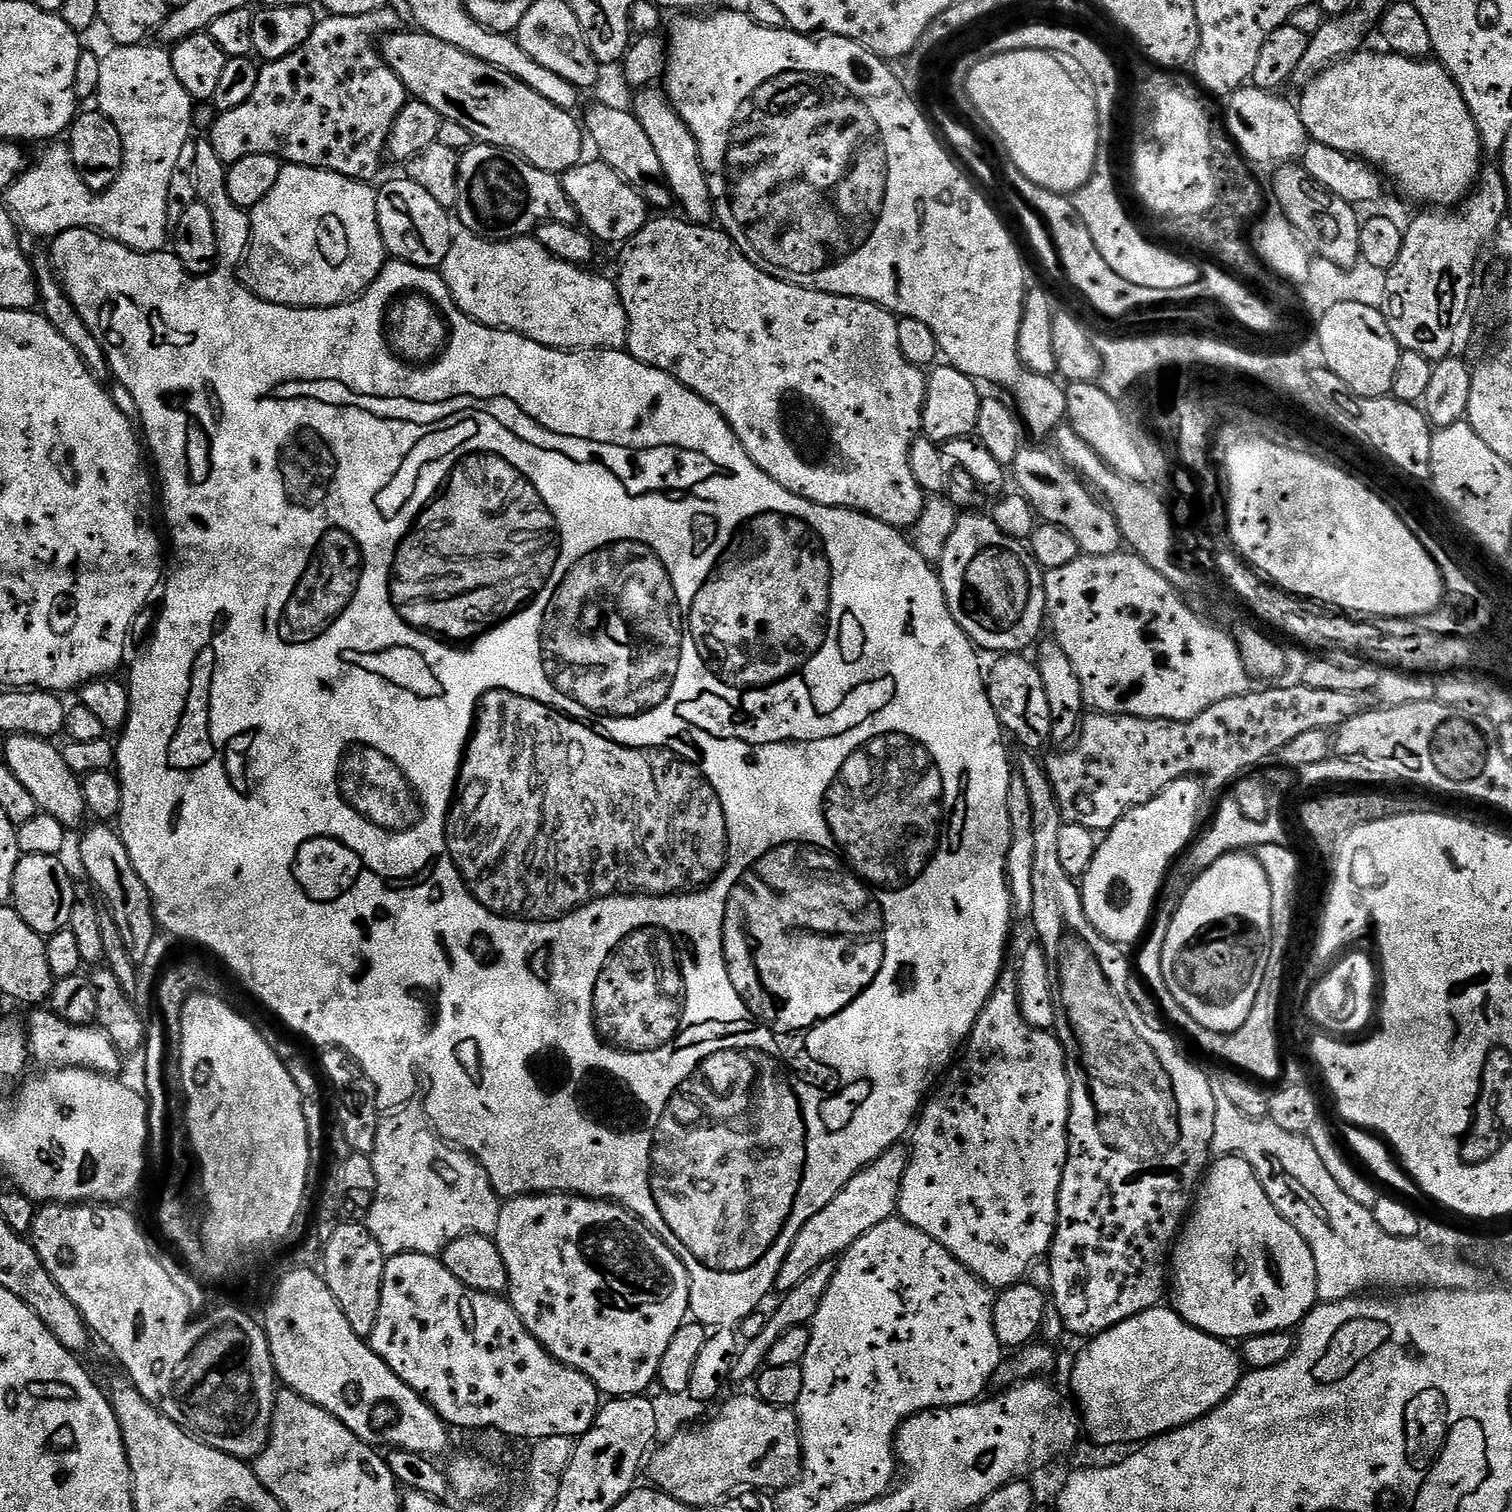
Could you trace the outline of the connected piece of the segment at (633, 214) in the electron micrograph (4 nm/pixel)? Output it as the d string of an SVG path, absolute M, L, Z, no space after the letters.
M603 162L588 163L578 163L569 172L563 173L566 198L570 198L579 223L597 241L605 240L608 244L616 244L615 246L623 245L648 223L648 204L644 201L643 195L631 184L627 184L610 165Z

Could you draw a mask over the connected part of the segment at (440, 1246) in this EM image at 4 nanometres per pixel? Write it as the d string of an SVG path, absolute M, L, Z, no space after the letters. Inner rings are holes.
M385 1115L370 1153L378 1186L366 1227L382 1246L385 1257L407 1252L439 1257L445 1246L459 1236L470 1232L496 1235L502 1200L493 1190L486 1170L463 1148L449 1144L420 1120Z

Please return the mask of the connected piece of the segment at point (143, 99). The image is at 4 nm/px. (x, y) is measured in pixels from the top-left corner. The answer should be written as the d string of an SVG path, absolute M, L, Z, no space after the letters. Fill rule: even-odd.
M151 43L142 44L122 44L119 46L109 47L108 53L100 56L100 69L98 70L98 90L94 97L99 111L103 112L106 118L110 118L110 122L114 122L114 126L118 126L118 134L122 134L122 146L124 147L124 165L118 174L118 178L104 192L95 192L90 190L90 186L86 186L86 182L82 182L82 178L78 174L78 170L72 163L65 163L65 168L60 172L60 160L56 156L44 156L40 161L33 163L25 168L23 174L14 181L7 190L6 203L9 212L18 221L19 227L24 228L28 232L33 232L36 236L48 236L47 238L55 238L62 235L66 230L74 230L75 228L88 228L92 232L99 232L101 236L109 240L117 240L118 243L133 248L135 252L162 252L165 251L166 245L170 240L170 229L168 226L168 199L170 198L170 178L174 178L174 166L178 166L178 157L182 155L182 146L186 146L186 142L193 135L192 133L192 107L194 101L192 95L186 90L186 86L182 86L182 82L178 82L178 74L174 74L174 62L172 61L172 53L166 47L151 48Z

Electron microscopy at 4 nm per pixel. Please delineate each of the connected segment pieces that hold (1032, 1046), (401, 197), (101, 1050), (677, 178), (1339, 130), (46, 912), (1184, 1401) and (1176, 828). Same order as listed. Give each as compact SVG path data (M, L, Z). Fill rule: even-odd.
M1001 975L1000 981L996 983L996 989L992 991L992 997L986 1002L978 1022L972 1027L972 1033L968 1035L966 1047L963 1049L964 1057L962 1057L962 1052L951 1071L943 1077L944 1085L942 1085L942 1080L939 1087L931 1093L927 1103L923 1105L922 1111L915 1121L914 1131L910 1136L912 1144L910 1143L910 1155L906 1174L902 1178L898 1205L899 1219L926 1234L930 1234L930 1238L934 1238L934 1242L938 1242L943 1248L950 1250L950 1254L955 1260L962 1262L962 1266L970 1269L983 1284L993 1290L1003 1290L1012 1284L1021 1283L1027 1277L1024 1275L1027 1274L1028 1267L1039 1256L1040 1259L1047 1257L1056 1233L1058 1190L1062 1186L1062 1170L1068 1157L1070 1082L1068 1081L1068 1064L1064 1060L1064 1048L1060 1045L1059 1036L1047 1028L1035 1028L1026 1020L1020 1009L1020 989L1017 987L1017 977L1008 975Z
M407 178L379 185L376 209L382 242L389 257L405 260L419 268L439 269L454 239L452 224L448 221L449 209L434 202L422 186Z
M36 1010L27 1021L30 1037L31 1059L41 1064L41 1069L53 1068L88 1068L91 1072L105 1074L119 1073L122 1053L116 1049L114 1042L99 1026L74 1026L58 1018L50 1010Z
M659 87L641 88L635 93L636 105L634 111L638 122L642 122L642 130L646 130L658 159L662 161L664 183L672 191L672 199L678 205L685 217L694 224L711 225L714 220L716 204L710 194L710 182L706 170L702 166L702 158L698 150L698 142L694 134L682 122L676 113L675 106L669 102L667 95Z
M1361 50L1347 60L1342 60L1331 68L1325 68L1320 75L1313 78L1303 89L1301 100L1298 100L1300 117L1306 126L1309 137L1312 140L1322 142L1339 152L1347 152L1350 156L1359 156L1360 159L1368 161L1375 166L1389 181L1396 183L1396 188L1408 200L1420 204L1416 206L1456 206L1469 199L1470 193L1477 187L1482 176L1482 163L1480 159L1486 156L1484 141L1480 139L1480 131L1474 122L1470 112L1470 106L1466 104L1466 98L1462 96L1462 90L1454 82L1452 75L1443 68L1439 62L1432 58L1412 60L1408 56L1397 56L1391 50L1384 52L1368 52Z
M21 855L14 870L11 903L22 918L22 922L26 922L30 930L45 938L61 932L68 926L70 910L74 910L76 901L77 885L72 884L72 876L62 861L60 856Z
M1157 1306L1106 1330L1102 1334L1091 1337L1088 1344L1076 1356L1076 1361L1072 1364L1072 1392L1075 1403L1078 1405L1078 1415L1082 1421L1083 1431L1096 1444L1132 1444L1128 1446L1140 1446L1145 1442L1153 1440L1156 1436L1161 1436L1167 1432L1173 1432L1175 1428L1184 1428L1190 1422L1210 1414L1219 1404L1225 1404L1230 1398L1230 1394L1238 1386L1242 1375L1242 1356L1236 1352L1231 1343L1226 1340L1219 1340L1217 1336L1206 1334L1194 1326L1190 1326L1171 1307Z
M1196 778L1170 782L1170 786L1162 790L1162 794L1150 798L1150 802L1142 806L1131 808L1097 843L1094 862L1090 862L1090 870L1086 870L1080 884L1080 897L1086 910L1086 918L1090 918L1092 925L1112 943L1121 946L1129 946L1128 944L1132 943L1135 945L1149 931L1158 897L1166 884L1166 877L1174 861L1193 843L1197 835L1200 784L1201 781Z

